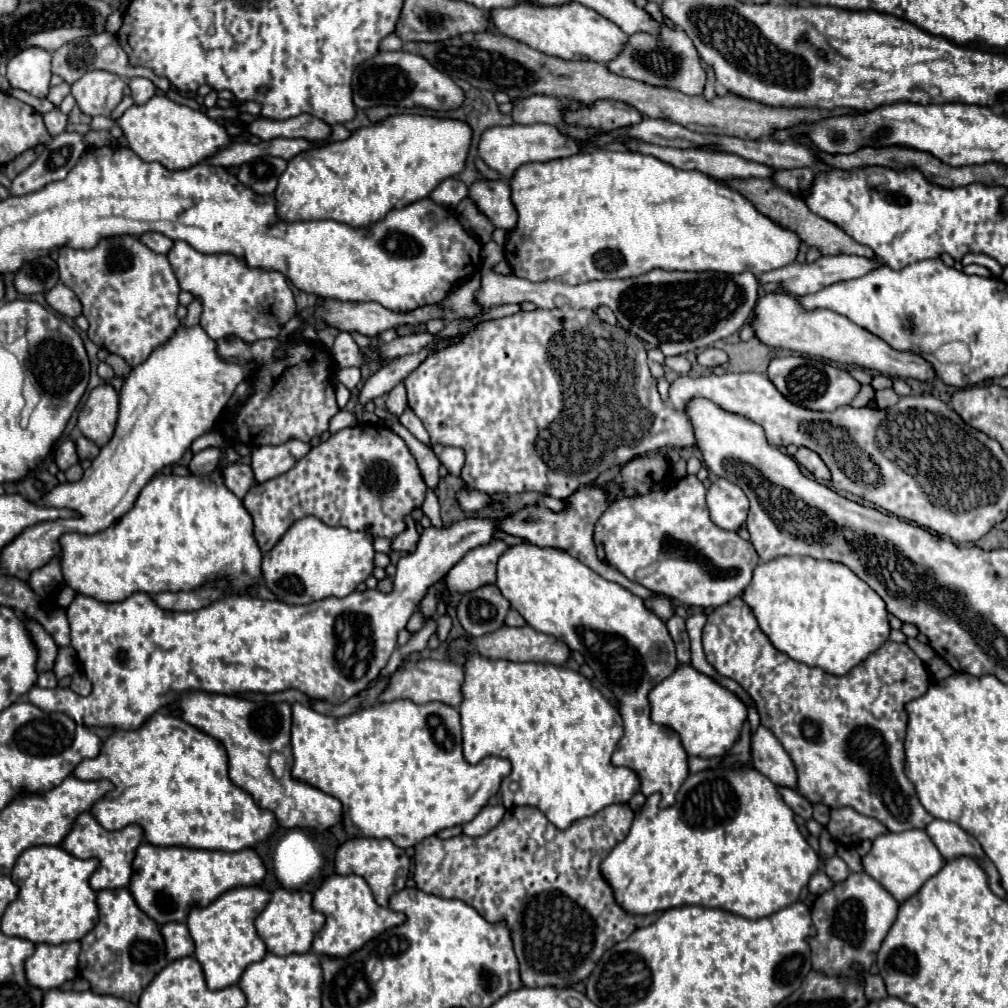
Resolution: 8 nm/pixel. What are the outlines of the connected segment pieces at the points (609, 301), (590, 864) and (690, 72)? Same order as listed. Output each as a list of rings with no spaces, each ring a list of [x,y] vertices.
[[[486,267],[482,269],[480,289],[476,291],[474,299],[482,309],[524,301],[532,301],[540,309],[596,309],[598,305],[608,305],[626,331],[650,343],[652,347],[660,347],[664,355],[670,357],[698,351],[700,347],[712,345],[734,335],[734,331],[740,331],[758,301],[758,281],[752,273],[726,275],[712,271],[684,273],[654,269],[630,279],[600,279],[580,285],[566,285],[556,281],[532,283],[516,275],[504,277],[494,273],[492,267]]]
[[[610,805],[600,813],[580,819],[572,823],[572,827],[560,831],[536,807],[514,807],[508,809],[504,819],[482,837],[426,837],[420,841],[414,853],[414,881],[424,893],[444,899],[460,899],[472,905],[486,921],[494,923],[506,919],[520,961],[520,977],[526,987],[576,985],[592,973],[596,961],[600,961],[612,945],[624,941],[648,923],[648,917],[640,915],[636,923],[636,915],[624,911],[616,903],[614,891],[600,871],[604,857],[626,839],[632,821],[634,811],[628,805]]]
[[[662,25],[662,37],[656,39],[648,33],[636,33],[630,35],[628,47],[620,53],[618,59],[608,63],[608,69],[622,77],[630,77],[636,81],[644,81],[648,85],[656,85],[656,87],[670,87],[670,89],[680,89],[686,95],[700,95],[704,91],[704,83],[706,83],[706,73],[698,61],[698,51],[692,45],[690,37],[678,29],[672,31],[668,27]]]

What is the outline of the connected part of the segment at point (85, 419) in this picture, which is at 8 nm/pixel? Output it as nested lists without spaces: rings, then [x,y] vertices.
[[[100,385],[90,391],[88,401],[80,409],[76,427],[80,433],[94,441],[98,447],[104,447],[116,427],[118,419],[118,393],[112,389],[112,385]]]

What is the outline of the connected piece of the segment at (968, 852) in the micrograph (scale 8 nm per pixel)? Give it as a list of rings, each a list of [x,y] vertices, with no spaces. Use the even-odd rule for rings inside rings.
[[[934,819],[932,823],[926,825],[926,833],[944,857],[966,855],[966,857],[978,859],[984,855],[980,843],[972,835],[968,835],[960,825],[952,823],[952,821]]]

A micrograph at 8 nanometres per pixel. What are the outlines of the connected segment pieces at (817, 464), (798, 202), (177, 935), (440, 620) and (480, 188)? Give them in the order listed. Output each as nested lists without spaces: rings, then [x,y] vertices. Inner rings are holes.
[[[798,447],[794,459],[796,459],[802,467],[806,467],[816,479],[822,479],[822,481],[828,481],[828,479],[830,479],[830,469],[824,465],[824,461],[820,459],[818,453],[814,453],[814,451],[806,449],[806,447]]]
[[[732,179],[732,181],[728,181],[728,185],[732,189],[736,189],[736,191],[740,191],[748,201],[752,201],[760,213],[764,213],[770,219],[774,219],[776,223],[796,231],[804,243],[818,247],[822,251],[822,255],[860,255],[860,257],[868,257],[868,259],[876,257],[870,247],[854,241],[838,225],[834,225],[834,223],[810,213],[810,209],[806,207],[806,203],[802,199],[792,197],[792,193],[776,187],[770,179]]]
[[[166,923],[166,925],[162,925],[160,931],[166,941],[168,961],[176,961],[180,957],[188,957],[194,953],[194,941],[188,933],[186,923]]]
[[[440,615],[440,617],[436,617],[436,625],[438,625],[438,637],[440,637],[440,641],[446,643],[448,631],[452,627],[452,617],[450,615]]]
[[[476,181],[470,187],[468,197],[478,205],[482,213],[490,217],[490,221],[506,231],[516,227],[516,207],[510,199],[510,185],[506,181]]]

